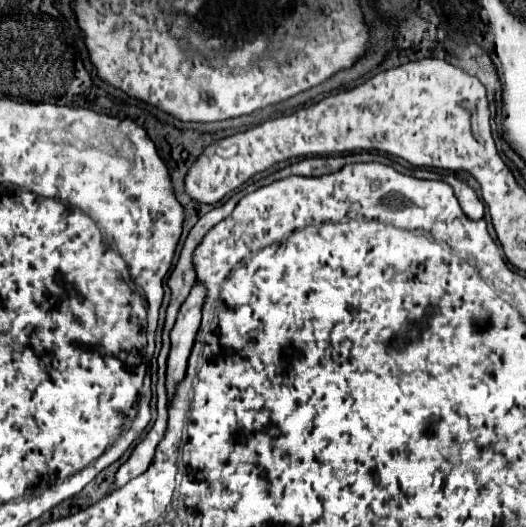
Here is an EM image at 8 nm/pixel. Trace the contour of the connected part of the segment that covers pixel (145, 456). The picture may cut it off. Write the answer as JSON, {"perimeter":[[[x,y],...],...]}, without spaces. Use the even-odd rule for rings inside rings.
{"perimeter":[[[158,402],[158,414],[156,414],[156,422],[150,428],[150,432],[134,446],[130,458],[118,468],[116,472],[116,480],[114,480],[114,488],[124,486],[126,482],[130,482],[132,478],[140,476],[142,472],[148,470],[154,450],[158,446],[158,442],[162,440],[162,434],[166,430],[166,420],[168,420],[168,410],[166,410],[166,402]]]}

